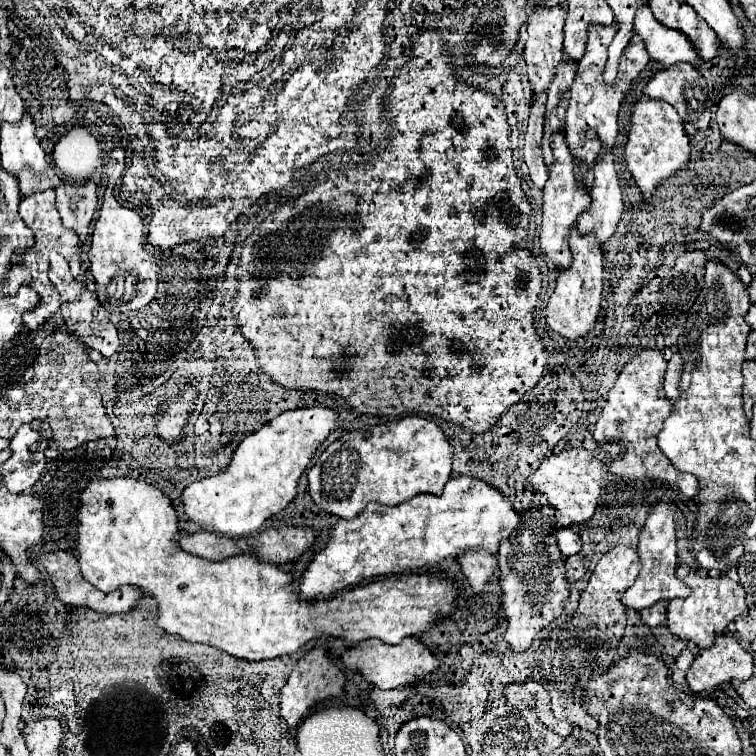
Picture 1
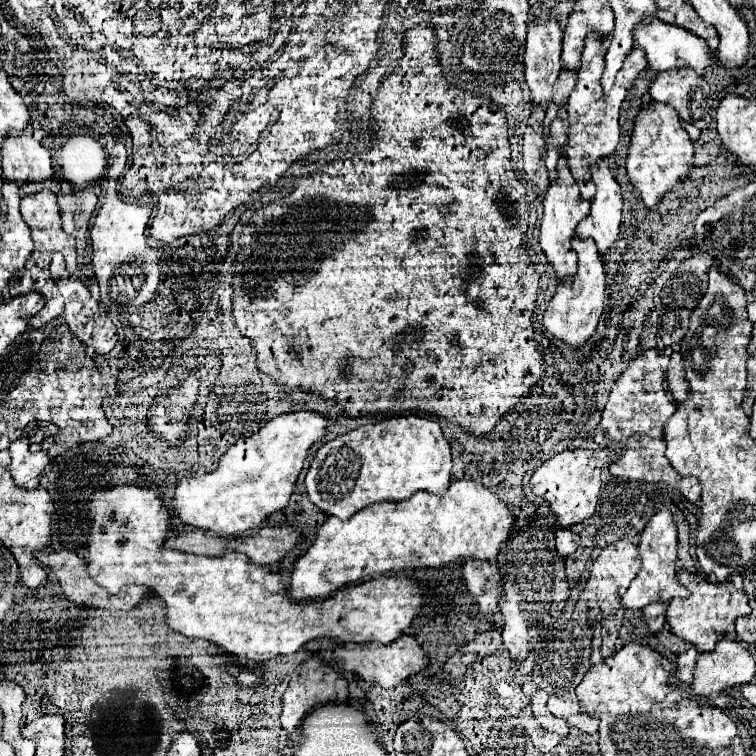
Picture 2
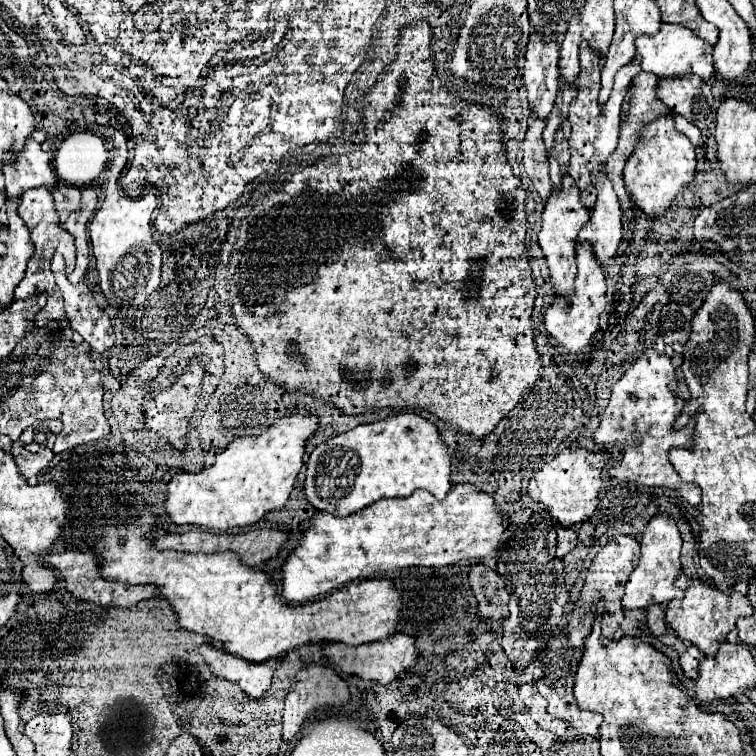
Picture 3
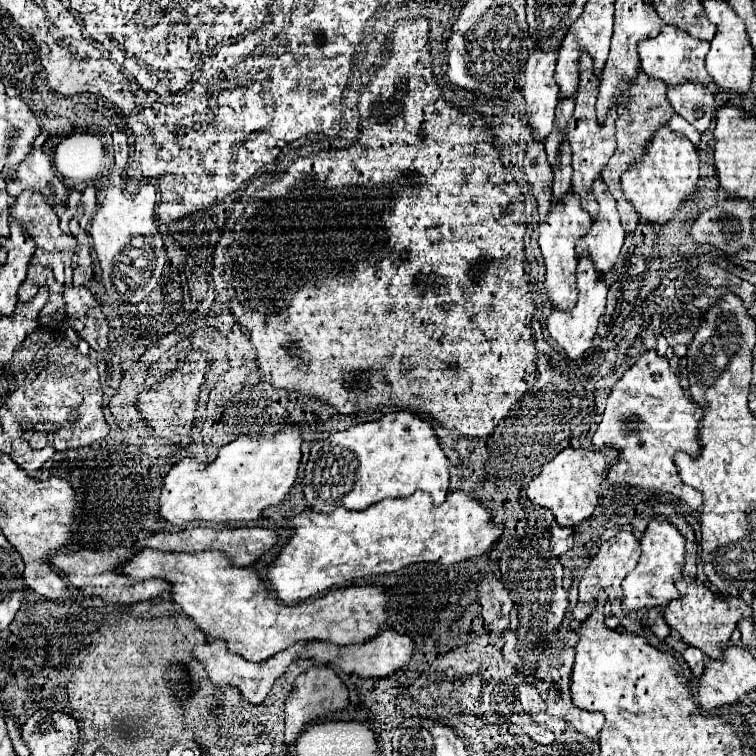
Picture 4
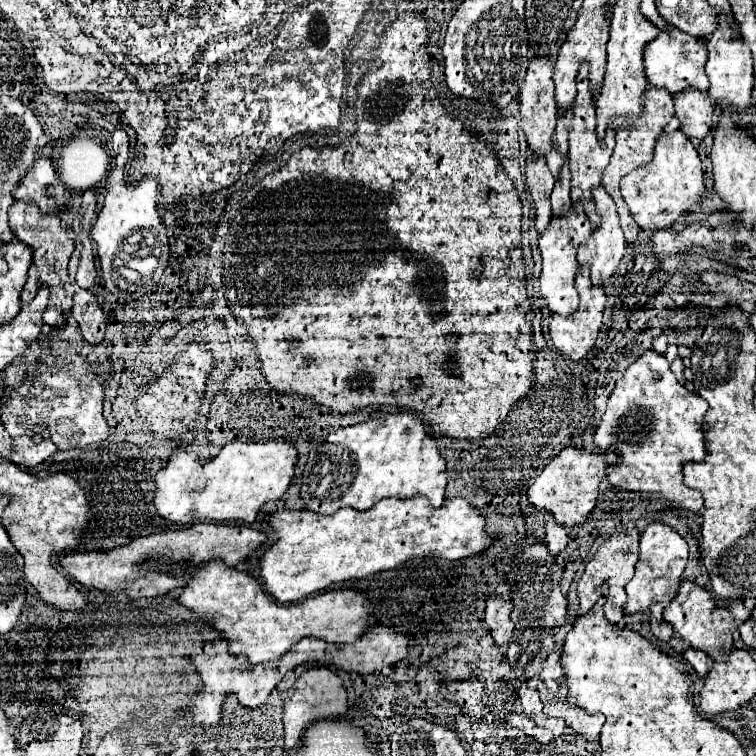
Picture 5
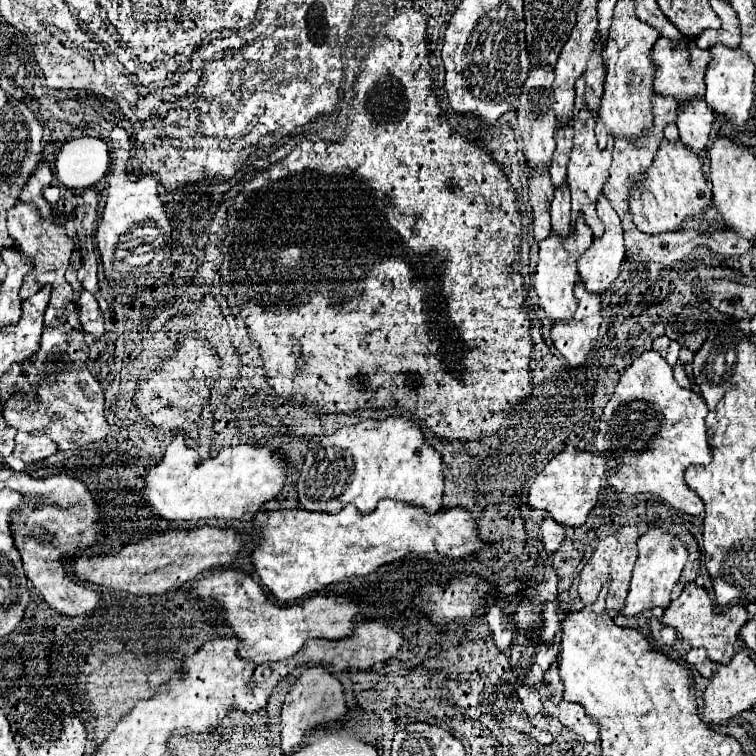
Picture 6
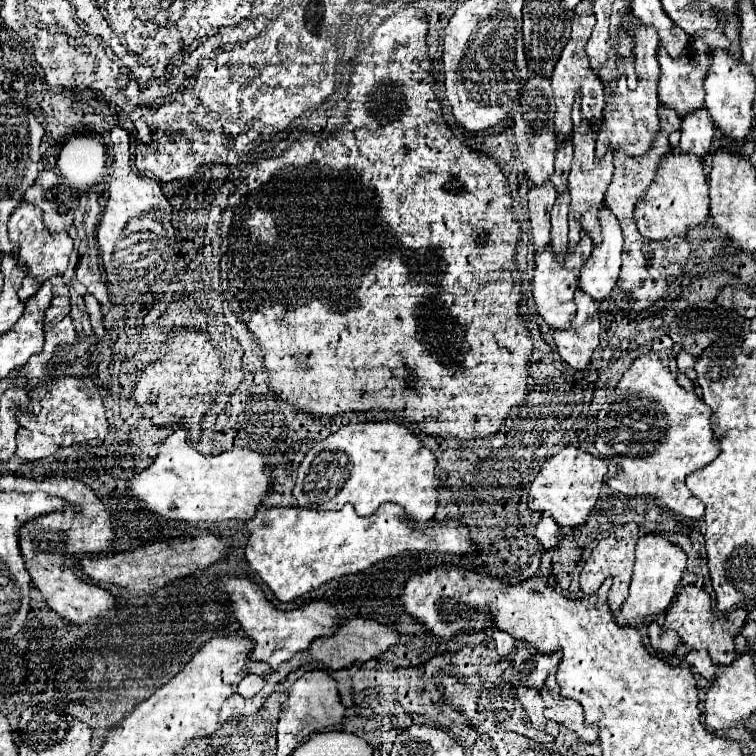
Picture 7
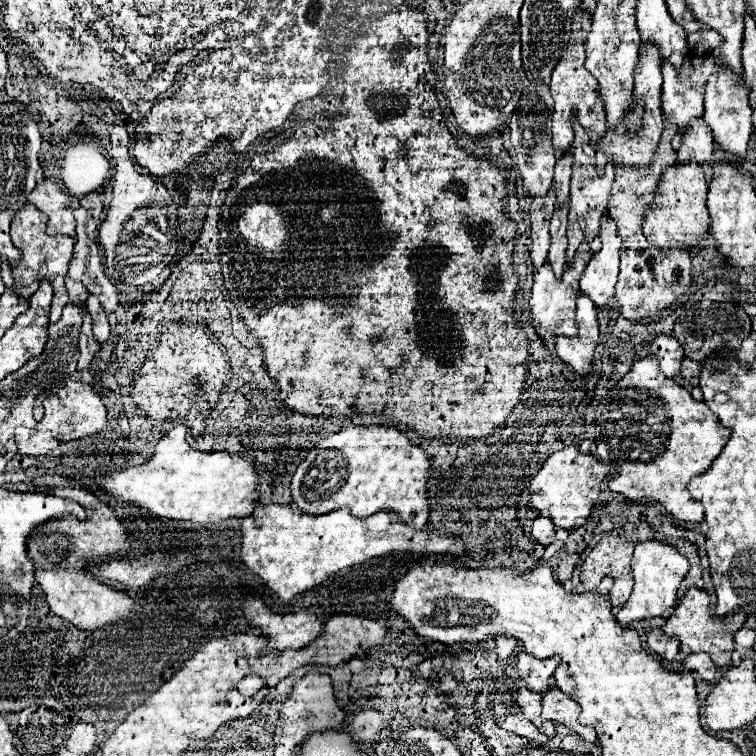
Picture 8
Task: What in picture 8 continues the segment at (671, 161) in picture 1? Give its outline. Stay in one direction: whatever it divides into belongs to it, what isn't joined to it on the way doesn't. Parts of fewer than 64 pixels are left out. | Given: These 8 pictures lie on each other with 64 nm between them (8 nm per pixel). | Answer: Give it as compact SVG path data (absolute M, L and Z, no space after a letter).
M674 164L662 172L658 188L654 192L654 200L648 206L648 212L642 220L642 232L646 240L654 246L668 246L684 244L694 246L702 244L708 236L708 208L706 208L706 192L708 184L704 178L704 170L700 164Z

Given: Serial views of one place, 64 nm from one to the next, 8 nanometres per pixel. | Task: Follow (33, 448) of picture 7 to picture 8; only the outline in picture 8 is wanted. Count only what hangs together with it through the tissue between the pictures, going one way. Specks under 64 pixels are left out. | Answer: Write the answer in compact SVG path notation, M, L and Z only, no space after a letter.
M18 426L16 444L18 444L18 452L24 456L44 456L58 446L58 440L50 432L40 432L36 428Z

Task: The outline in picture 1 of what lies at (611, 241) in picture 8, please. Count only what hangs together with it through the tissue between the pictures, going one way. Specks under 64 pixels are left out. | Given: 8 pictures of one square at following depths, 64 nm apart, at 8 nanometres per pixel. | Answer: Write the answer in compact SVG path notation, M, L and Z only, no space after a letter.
M602 152L596 160L594 168L594 184L590 186L592 206L582 212L576 220L576 228L580 234L594 232L598 242L606 242L614 232L624 210L620 184L614 168L614 154Z

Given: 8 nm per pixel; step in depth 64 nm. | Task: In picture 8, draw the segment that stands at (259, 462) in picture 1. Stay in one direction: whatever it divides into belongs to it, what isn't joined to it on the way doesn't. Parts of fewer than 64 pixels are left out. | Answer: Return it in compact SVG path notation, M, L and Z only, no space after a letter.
M178 424L156 444L156 454L144 466L118 470L102 478L102 490L138 504L160 518L212 524L224 518L246 518L258 500L258 474L250 456L228 452L200 452L186 442L186 428Z

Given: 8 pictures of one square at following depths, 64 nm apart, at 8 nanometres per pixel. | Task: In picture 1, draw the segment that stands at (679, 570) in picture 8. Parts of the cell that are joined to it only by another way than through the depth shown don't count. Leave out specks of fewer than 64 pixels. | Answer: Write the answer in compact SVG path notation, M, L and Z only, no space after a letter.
M656 502L646 518L646 524L640 530L640 540L638 540L638 548L636 548L640 562L642 562L642 570L636 578L636 582L624 592L622 604L634 610L642 610L648 608L652 604L656 604L658 600L672 600L672 598L688 598L690 596L690 588L680 582L676 578L676 534L674 534L674 520L672 520L672 512L668 508L668 504L664 502Z

